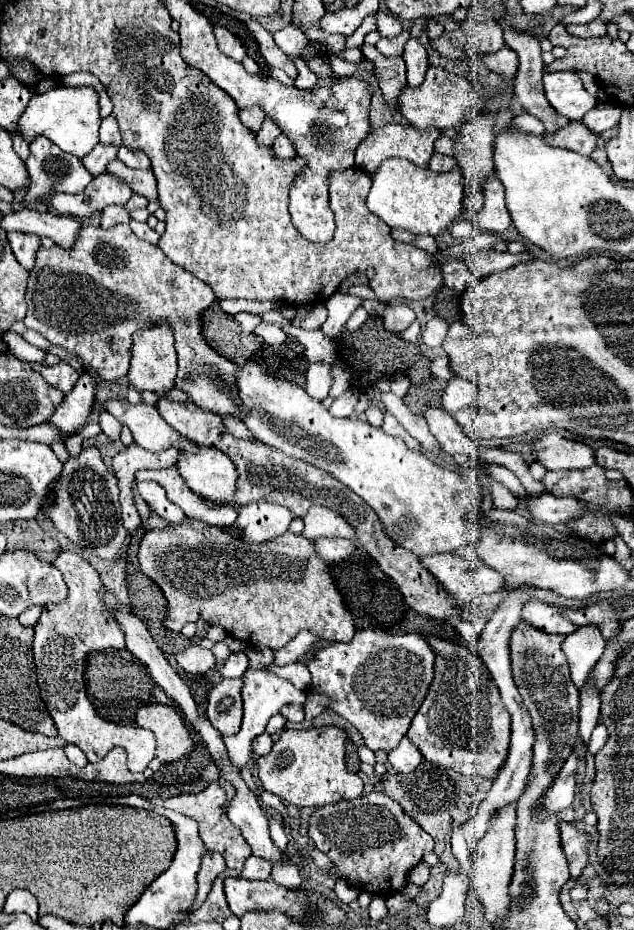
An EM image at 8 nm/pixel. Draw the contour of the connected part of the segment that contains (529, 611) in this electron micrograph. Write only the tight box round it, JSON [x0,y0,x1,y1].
[522,601,574,635]

